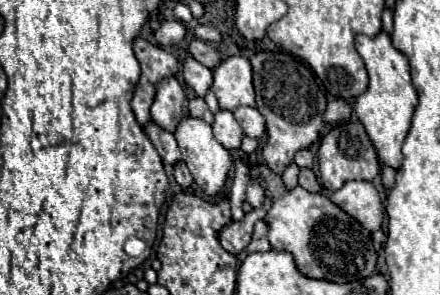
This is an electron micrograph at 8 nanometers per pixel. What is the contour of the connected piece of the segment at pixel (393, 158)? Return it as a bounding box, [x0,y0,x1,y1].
[353,32,417,170]

